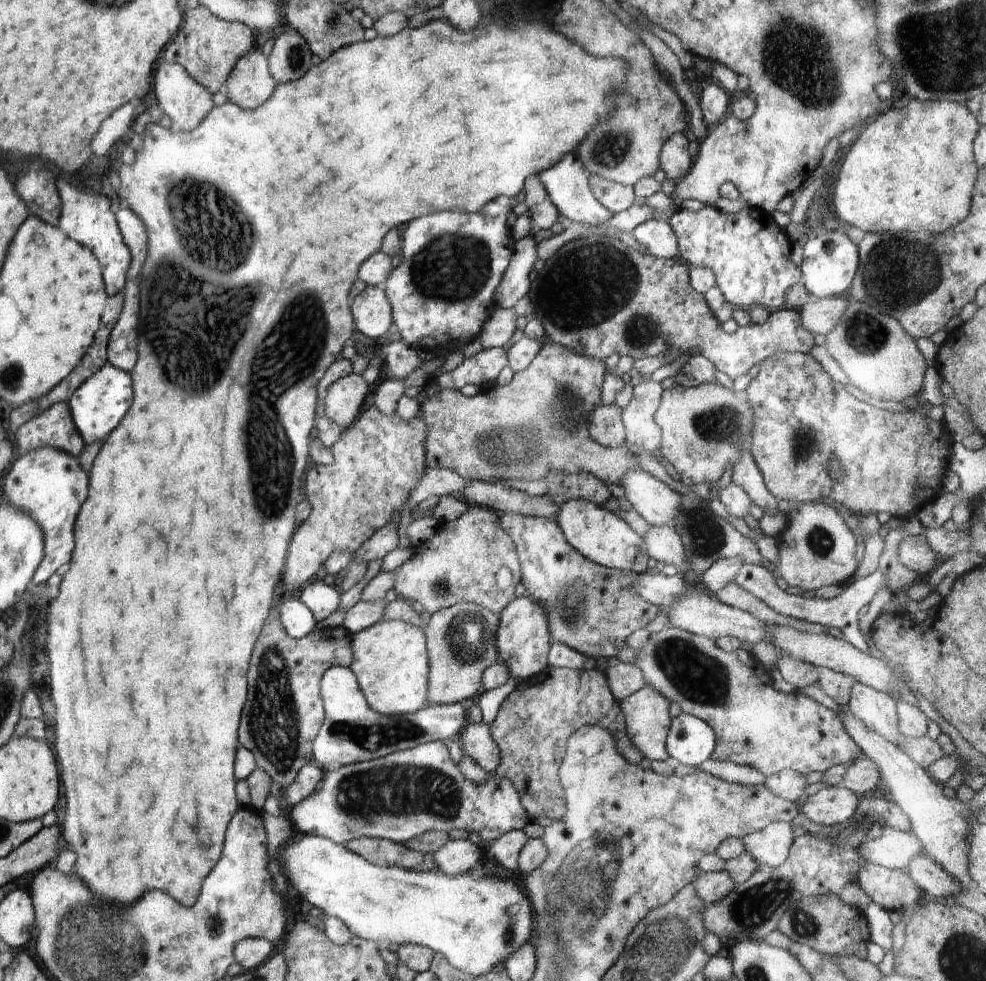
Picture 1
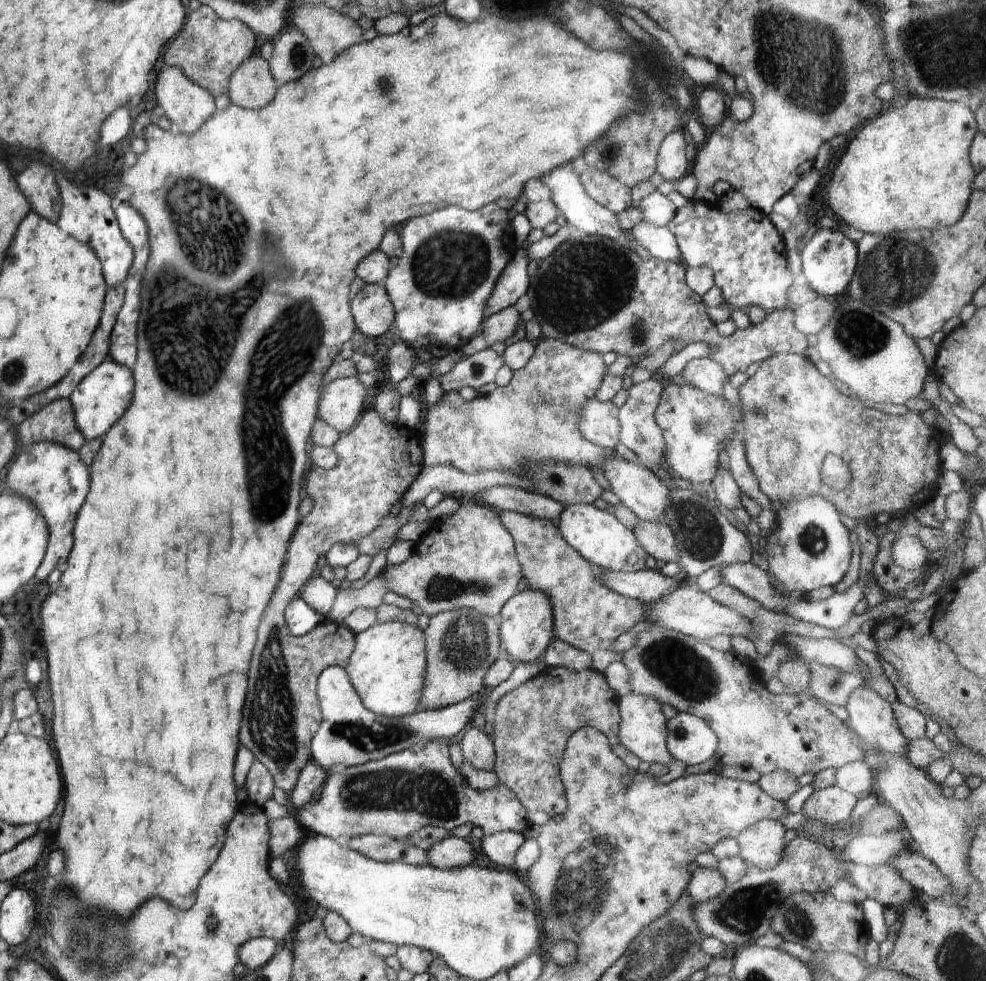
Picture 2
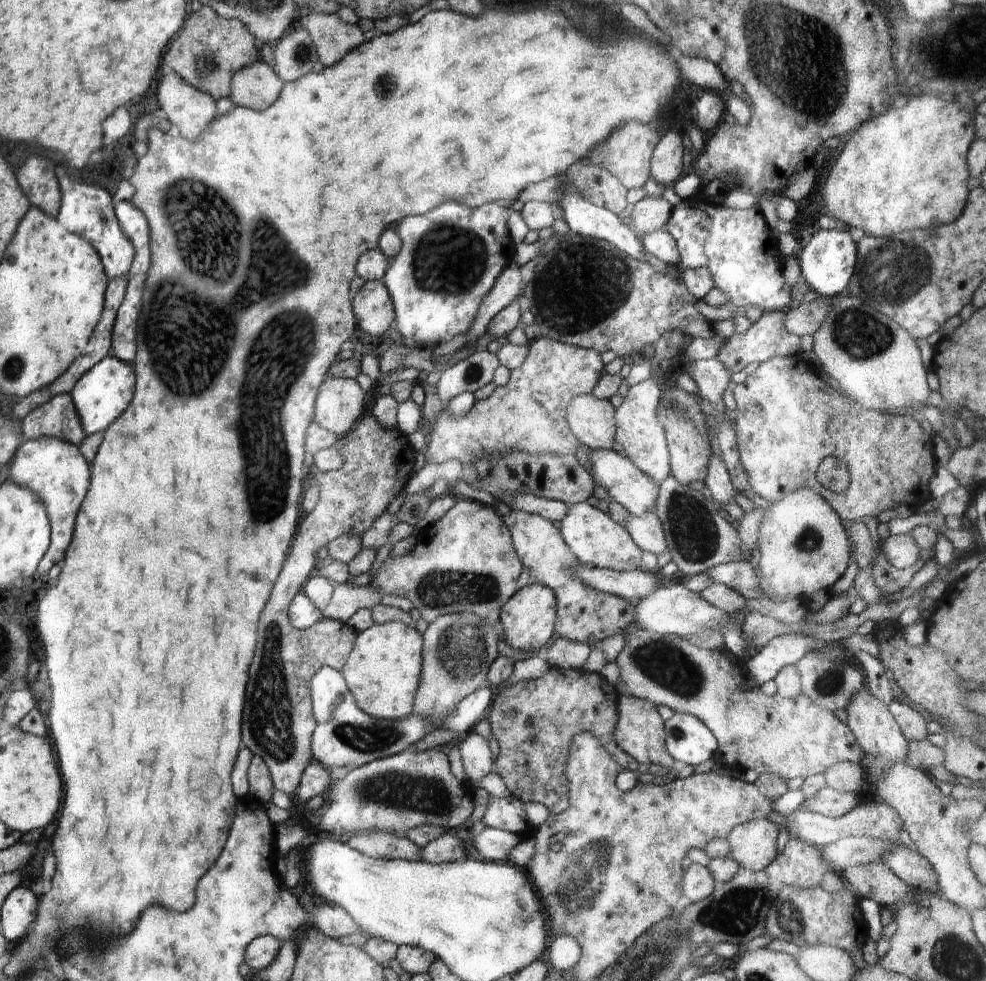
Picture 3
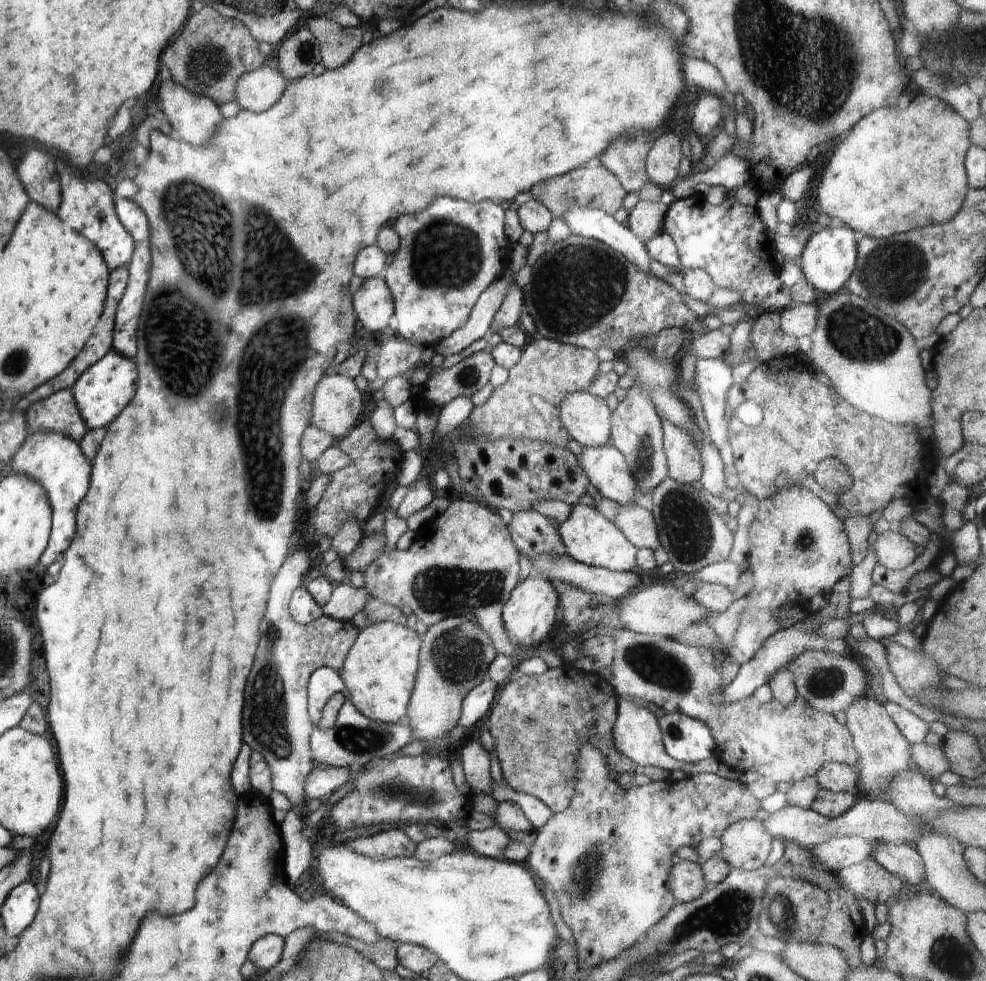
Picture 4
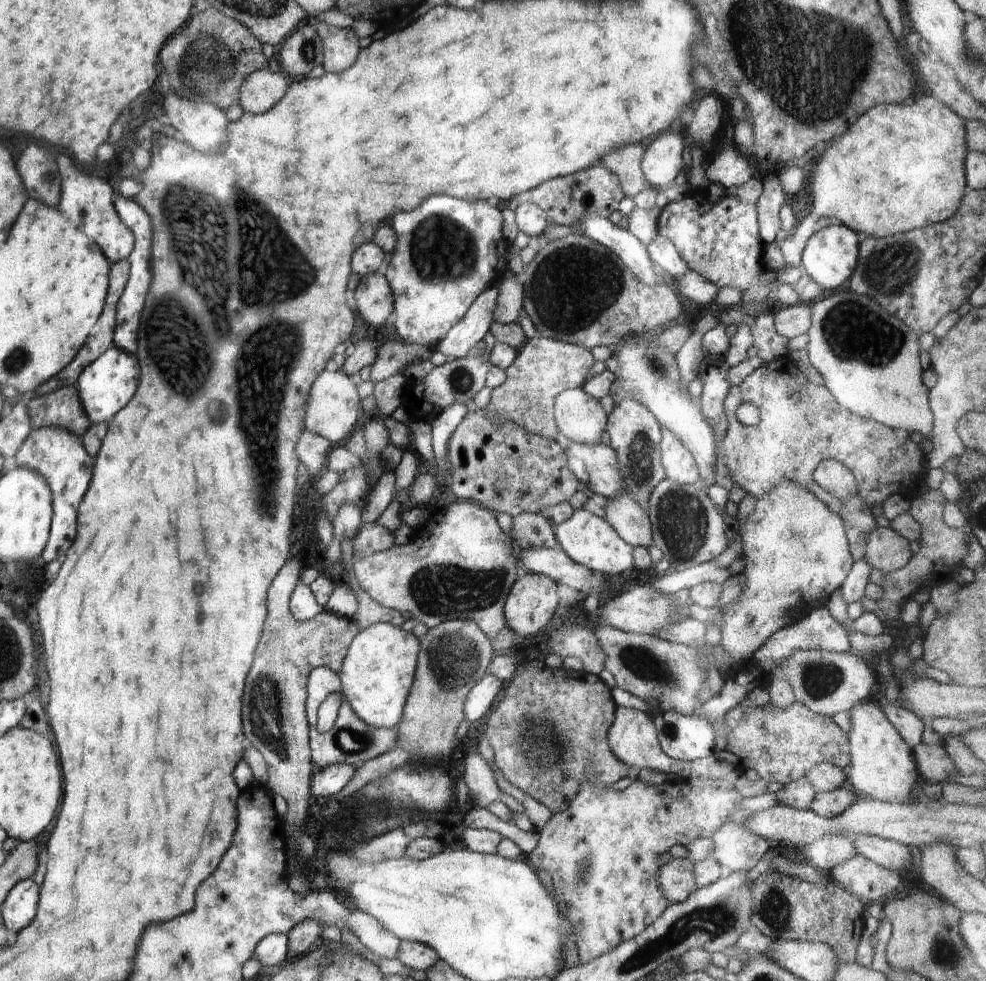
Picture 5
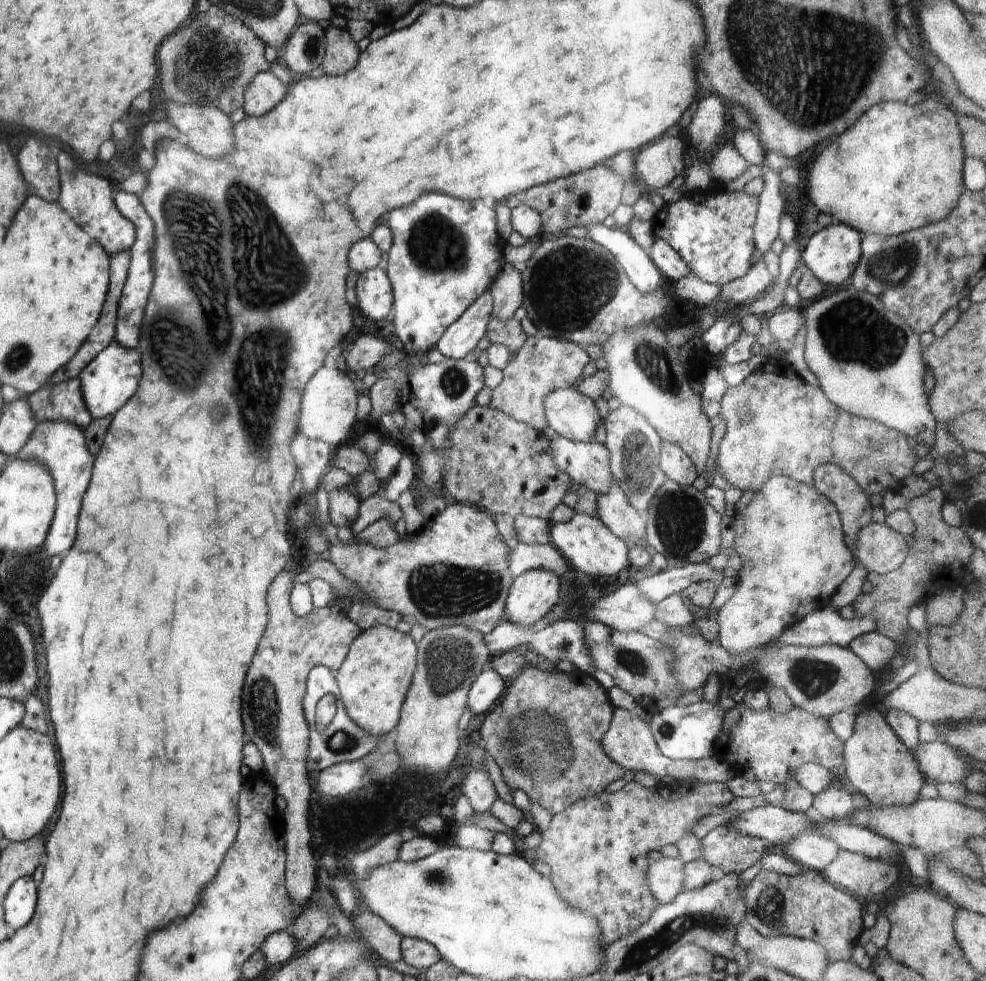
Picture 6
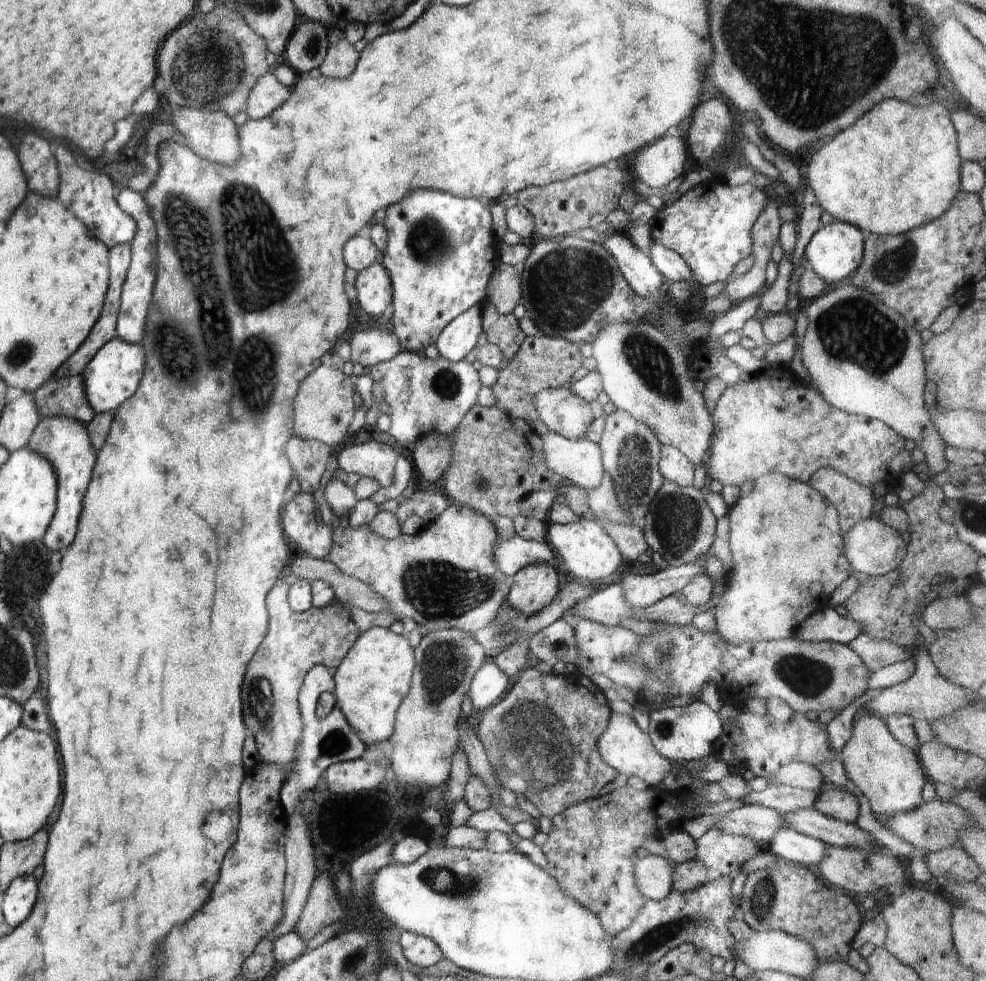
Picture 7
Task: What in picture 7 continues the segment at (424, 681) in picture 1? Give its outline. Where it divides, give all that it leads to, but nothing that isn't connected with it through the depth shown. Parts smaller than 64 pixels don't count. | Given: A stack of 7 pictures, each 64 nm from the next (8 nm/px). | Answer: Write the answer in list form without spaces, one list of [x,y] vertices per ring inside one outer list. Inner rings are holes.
[[[372,627],[363,632],[358,641],[348,650],[342,662],[333,672],[335,684],[334,692],[323,692],[316,706],[316,716],[325,718],[334,709],[339,709],[346,718],[348,726],[358,734],[358,738],[366,746],[376,747],[378,744],[386,744],[394,731],[396,710],[408,695],[415,664],[414,649],[406,637],[406,633],[398,635],[390,629]]]

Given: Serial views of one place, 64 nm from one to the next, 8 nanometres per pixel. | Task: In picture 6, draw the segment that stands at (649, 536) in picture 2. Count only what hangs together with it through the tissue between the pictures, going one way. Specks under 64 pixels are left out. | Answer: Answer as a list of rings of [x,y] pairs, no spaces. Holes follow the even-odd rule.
[[[614,482],[606,494],[596,493],[596,508],[599,520],[624,543],[646,537],[646,515],[630,506]]]

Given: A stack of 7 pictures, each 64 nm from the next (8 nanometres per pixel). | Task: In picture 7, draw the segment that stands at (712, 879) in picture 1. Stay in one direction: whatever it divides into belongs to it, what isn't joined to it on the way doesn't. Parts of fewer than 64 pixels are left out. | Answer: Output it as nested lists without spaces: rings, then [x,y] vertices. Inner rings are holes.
[[[655,855],[640,858],[634,864],[638,892],[646,900],[660,902],[670,895],[674,883],[674,862]]]

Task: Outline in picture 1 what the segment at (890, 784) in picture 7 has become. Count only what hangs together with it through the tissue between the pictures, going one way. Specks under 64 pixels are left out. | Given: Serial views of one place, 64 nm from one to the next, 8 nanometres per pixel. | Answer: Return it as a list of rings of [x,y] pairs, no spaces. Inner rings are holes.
[[[856,681],[847,705],[871,731],[901,748],[904,736],[898,730],[897,704],[888,693]]]

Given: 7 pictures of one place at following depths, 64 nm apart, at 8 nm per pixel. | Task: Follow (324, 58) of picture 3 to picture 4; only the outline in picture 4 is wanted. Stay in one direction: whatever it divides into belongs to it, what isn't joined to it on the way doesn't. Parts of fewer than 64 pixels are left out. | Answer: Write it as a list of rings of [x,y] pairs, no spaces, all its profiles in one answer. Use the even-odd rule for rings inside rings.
[[[312,14],[307,15],[306,21],[318,41],[326,71],[342,66],[363,45],[361,26],[343,27],[332,19]]]

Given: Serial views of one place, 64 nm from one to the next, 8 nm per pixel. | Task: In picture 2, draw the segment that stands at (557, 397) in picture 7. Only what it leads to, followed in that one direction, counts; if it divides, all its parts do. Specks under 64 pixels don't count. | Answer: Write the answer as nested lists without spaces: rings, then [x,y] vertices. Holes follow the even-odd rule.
[[[590,399],[585,402],[579,417],[579,431],[586,440],[611,451],[620,447],[619,408],[610,401]]]

